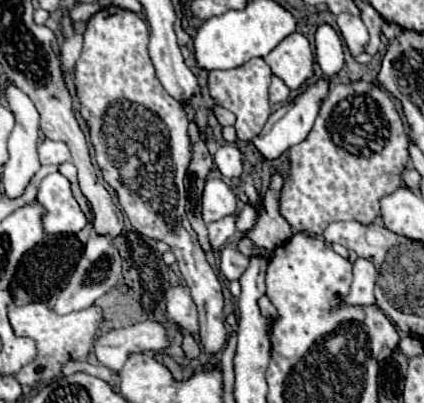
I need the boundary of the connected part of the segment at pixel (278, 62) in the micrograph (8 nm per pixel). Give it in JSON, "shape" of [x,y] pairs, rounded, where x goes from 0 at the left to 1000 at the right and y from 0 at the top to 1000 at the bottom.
{"shape":[[[689,82],[684,92],[665,97],[627,141],[623,151],[637,161],[642,181],[656,186],[684,221],[703,221],[741,176],[741,141],[731,107],[717,87]]]}

